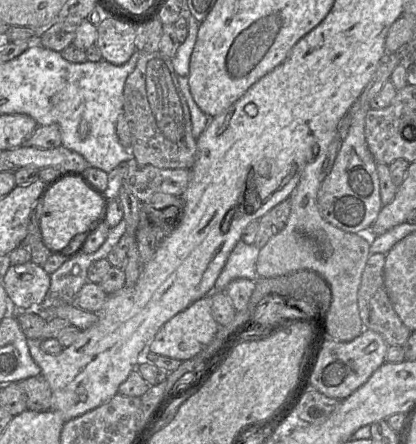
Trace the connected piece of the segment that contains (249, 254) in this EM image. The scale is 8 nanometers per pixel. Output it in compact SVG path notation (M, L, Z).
M241 239L230 253L219 274L214 291L225 291L229 283L235 279L245 278L256 281L259 278L256 272L258 252L255 245L248 245Z

